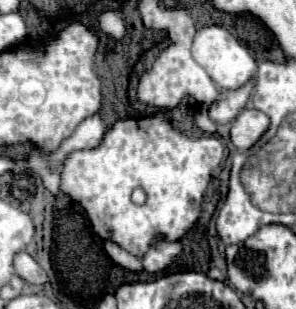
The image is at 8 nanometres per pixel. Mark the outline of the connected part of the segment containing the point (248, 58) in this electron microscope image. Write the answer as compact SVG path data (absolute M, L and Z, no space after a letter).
M206 26L206 28L196 32L194 46L192 46L192 56L210 74L214 84L224 88L224 90L234 90L234 88L244 86L246 82L250 82L250 78L258 70L258 66L256 66L252 54L248 52L248 48L244 48L228 30L224 30L220 26Z

